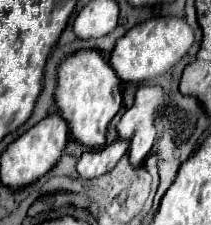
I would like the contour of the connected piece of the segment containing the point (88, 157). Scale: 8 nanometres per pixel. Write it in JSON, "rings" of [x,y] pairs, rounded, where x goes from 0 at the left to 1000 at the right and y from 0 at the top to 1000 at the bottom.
{"rings":[[[540,627],[531,644],[502,644],[455,671],[398,671],[360,751],[370,751],[379,787],[398,787],[398,796],[474,787],[474,778],[512,769],[588,698],[597,671],[607,671],[597,627]]]}

